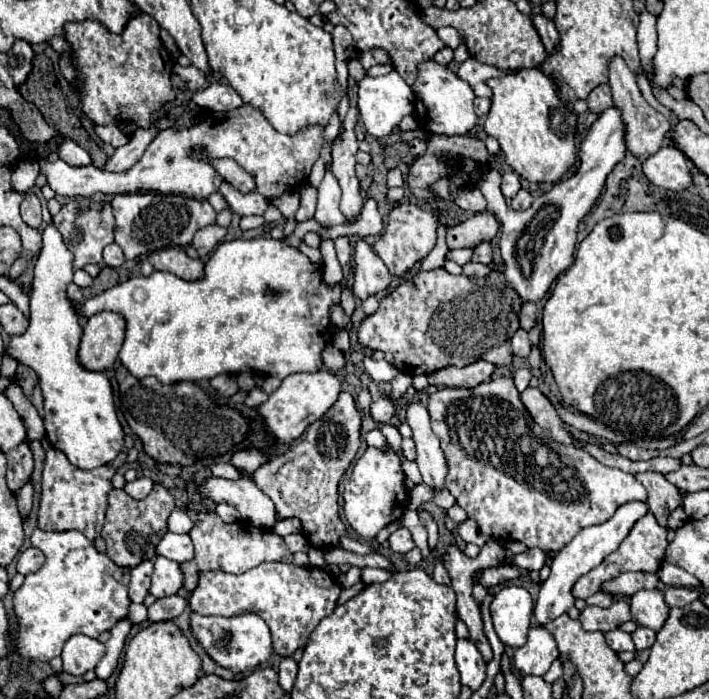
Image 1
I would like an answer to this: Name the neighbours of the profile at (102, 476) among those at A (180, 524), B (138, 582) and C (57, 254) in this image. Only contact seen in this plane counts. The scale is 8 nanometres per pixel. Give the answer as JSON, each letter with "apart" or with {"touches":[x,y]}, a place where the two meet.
{"A":"apart","B":"apart","C":{"touches":[75,465]}}

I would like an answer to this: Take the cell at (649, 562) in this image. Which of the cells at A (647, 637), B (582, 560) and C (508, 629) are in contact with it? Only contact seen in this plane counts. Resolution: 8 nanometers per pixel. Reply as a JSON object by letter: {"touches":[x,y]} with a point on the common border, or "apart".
{"A":"apart","B":{"touches":[607,556]},"C":"apart"}

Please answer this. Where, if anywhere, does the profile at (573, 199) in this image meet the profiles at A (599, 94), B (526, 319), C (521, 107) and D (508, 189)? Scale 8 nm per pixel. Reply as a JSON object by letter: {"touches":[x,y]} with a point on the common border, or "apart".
{"A":{"touches":[605,109]},"B":{"touches":[531,301]},"C":{"touches":[559,180]},"D":{"touches":[501,190]}}

